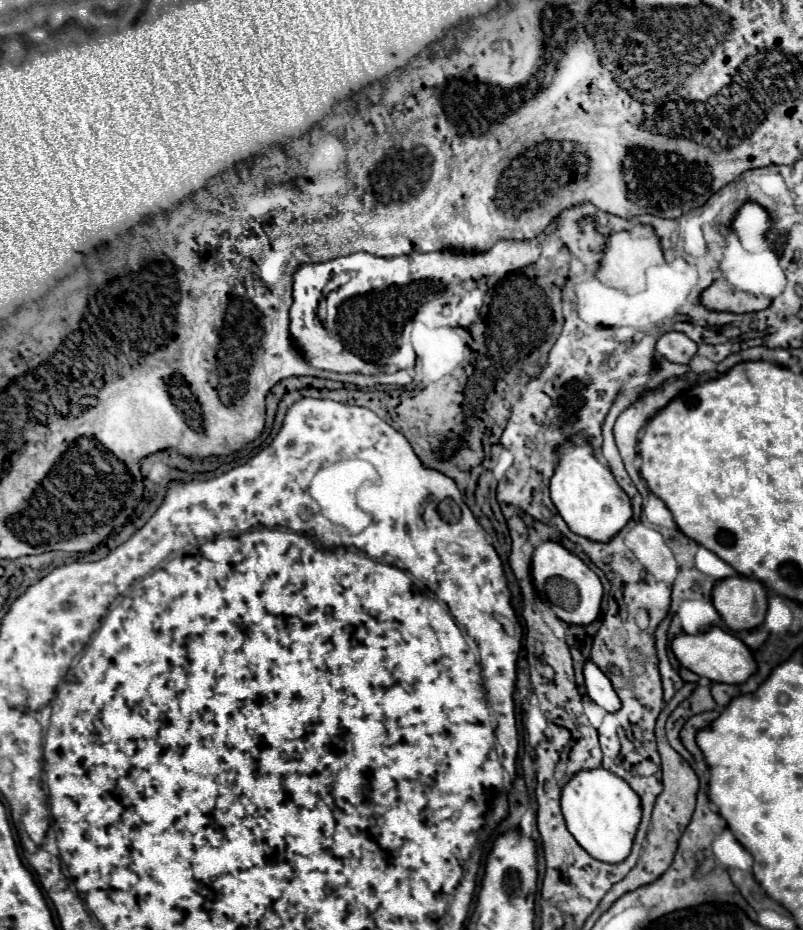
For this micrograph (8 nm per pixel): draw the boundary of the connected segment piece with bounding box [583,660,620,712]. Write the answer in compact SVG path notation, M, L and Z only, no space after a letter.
M588 660L583 668L584 680L586 680L586 692L588 696L606 712L616 712L620 710L620 698L614 692L610 680L591 661Z

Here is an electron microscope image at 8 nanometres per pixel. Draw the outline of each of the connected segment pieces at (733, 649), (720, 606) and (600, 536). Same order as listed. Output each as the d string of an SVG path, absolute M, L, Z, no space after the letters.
M718 626L710 628L708 632L696 634L696 636L688 636L688 634L676 636L672 642L672 650L684 668L688 668L694 674L704 676L712 682L744 684L756 672L756 662L754 662L752 652L748 650L748 646L740 638L736 638L730 632L724 632Z
M724 578L714 586L712 604L724 624L734 630L754 630L764 622L768 598L766 588L752 578Z
M574 436L558 452L558 468L550 482L550 494L558 514L574 534L584 536L592 542L610 542L632 518L630 498L616 484L616 480L612 480L608 466L592 454L592 448L584 440L584 436Z

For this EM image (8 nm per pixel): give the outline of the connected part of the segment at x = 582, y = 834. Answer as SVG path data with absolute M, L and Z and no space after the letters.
M604 768L578 772L562 788L562 814L566 818L568 832L576 838L576 842L592 858L606 864L620 864L628 858L642 816L636 792L632 792L622 778Z

